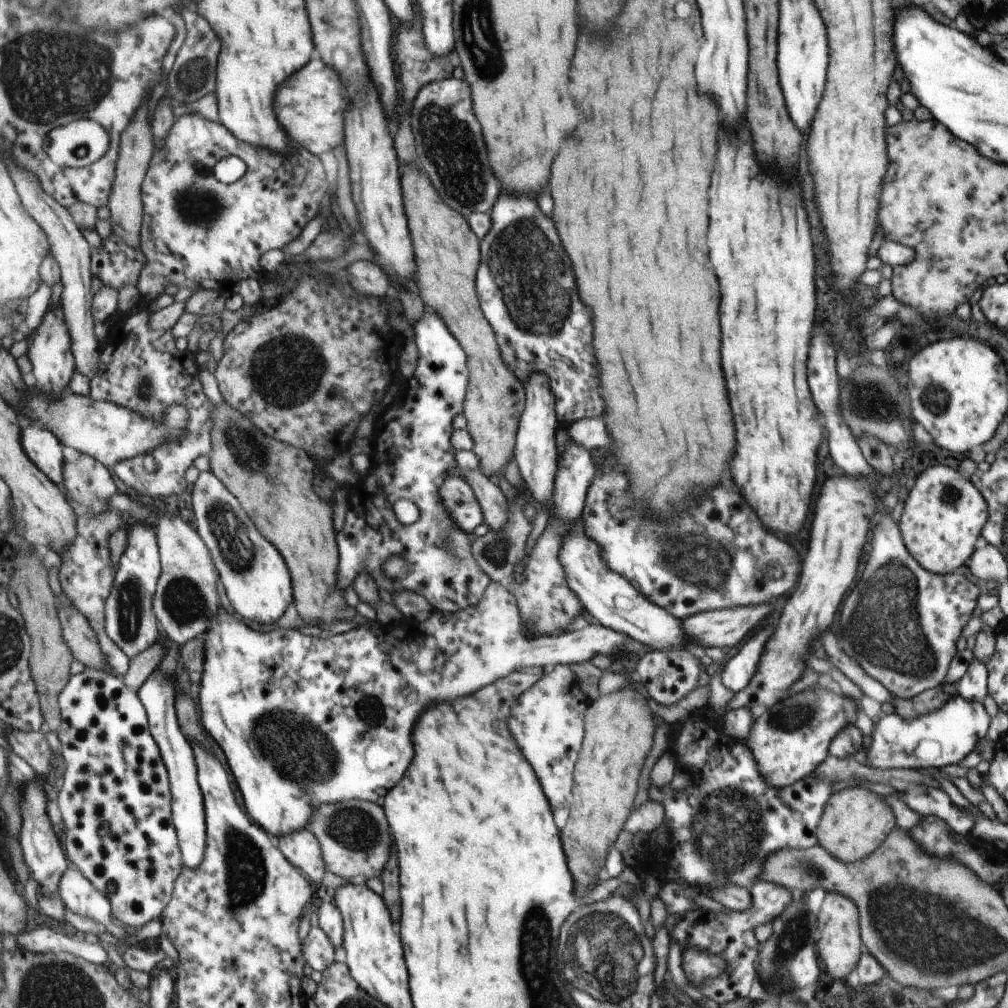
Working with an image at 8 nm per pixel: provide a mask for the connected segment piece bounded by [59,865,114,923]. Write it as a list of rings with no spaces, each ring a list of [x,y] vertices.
[[[71,865],[63,875],[59,888],[67,908],[95,922],[114,922],[109,897],[101,892],[77,866]]]

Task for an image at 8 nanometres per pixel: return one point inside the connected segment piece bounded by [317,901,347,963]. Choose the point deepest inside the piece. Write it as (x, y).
(331, 919)

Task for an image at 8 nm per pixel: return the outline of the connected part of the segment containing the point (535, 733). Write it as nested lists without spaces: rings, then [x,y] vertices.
[[[570,664],[549,669],[514,702],[508,722],[511,732],[534,766],[552,808],[569,808],[574,799],[574,770],[586,736],[585,718],[591,700],[579,688]]]

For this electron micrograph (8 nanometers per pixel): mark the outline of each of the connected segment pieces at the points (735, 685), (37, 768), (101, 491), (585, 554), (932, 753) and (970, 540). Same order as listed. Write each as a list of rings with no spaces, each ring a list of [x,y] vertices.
[[[765,626],[763,630],[755,632],[749,640],[731,656],[720,670],[721,684],[727,690],[736,693],[740,691],[750,680],[757,668],[759,656],[763,652],[763,644],[771,636],[773,626]]]
[[[7,724],[1,726],[14,757],[27,762],[37,776],[45,776],[50,780],[53,772],[53,751],[45,738],[45,730],[27,732]]]
[[[81,453],[76,460],[64,463],[64,486],[70,492],[71,500],[75,499],[81,503],[85,512],[98,515],[107,509],[111,509],[110,500],[119,492],[111,473],[112,471],[107,468],[105,463],[90,454]]]
[[[581,520],[566,537],[560,551],[560,561],[564,564],[571,588],[591,616],[603,626],[629,635],[655,651],[687,647],[683,644],[685,634],[682,632],[681,621],[671,616],[666,609],[654,605],[627,578],[609,570],[600,550],[600,546],[584,533],[584,523]]]
[[[955,694],[937,710],[901,720],[899,716],[883,716],[871,734],[871,748],[867,752],[867,766],[871,768],[941,768],[947,764],[961,762],[976,748],[988,731],[989,716],[981,703],[963,700]]]
[[[931,466],[916,476],[907,499],[903,502],[898,528],[906,551],[927,572],[949,574],[957,570],[975,552],[975,540],[983,522],[989,518],[989,509],[982,493],[973,484],[961,478],[947,466]]]

